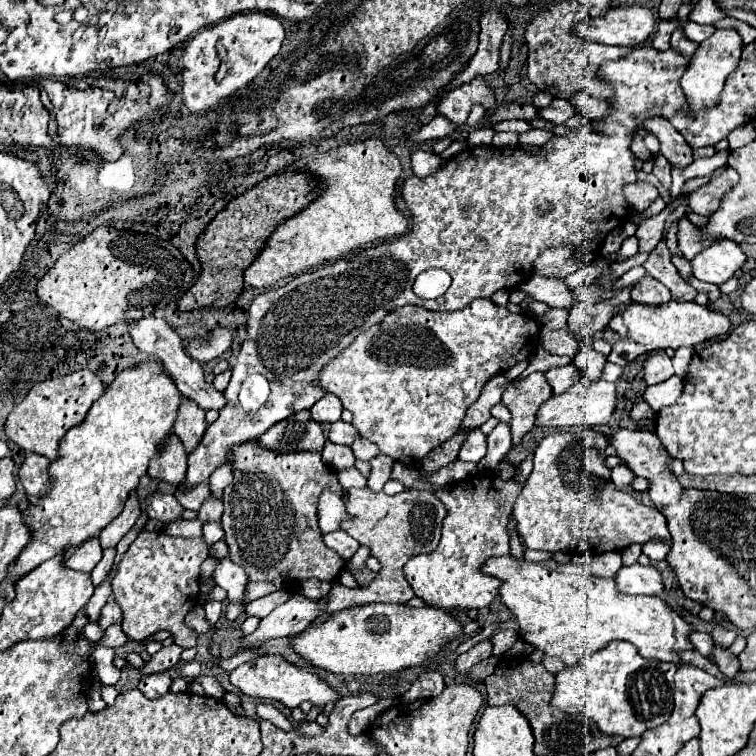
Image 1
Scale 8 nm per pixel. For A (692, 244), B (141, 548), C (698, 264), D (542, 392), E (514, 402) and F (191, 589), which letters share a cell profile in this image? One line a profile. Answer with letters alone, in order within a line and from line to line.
A
B F
C
D E

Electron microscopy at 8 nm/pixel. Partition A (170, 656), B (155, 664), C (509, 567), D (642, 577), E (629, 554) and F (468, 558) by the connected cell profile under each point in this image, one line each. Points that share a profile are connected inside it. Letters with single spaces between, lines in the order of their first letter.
A B
C
D
E
F

